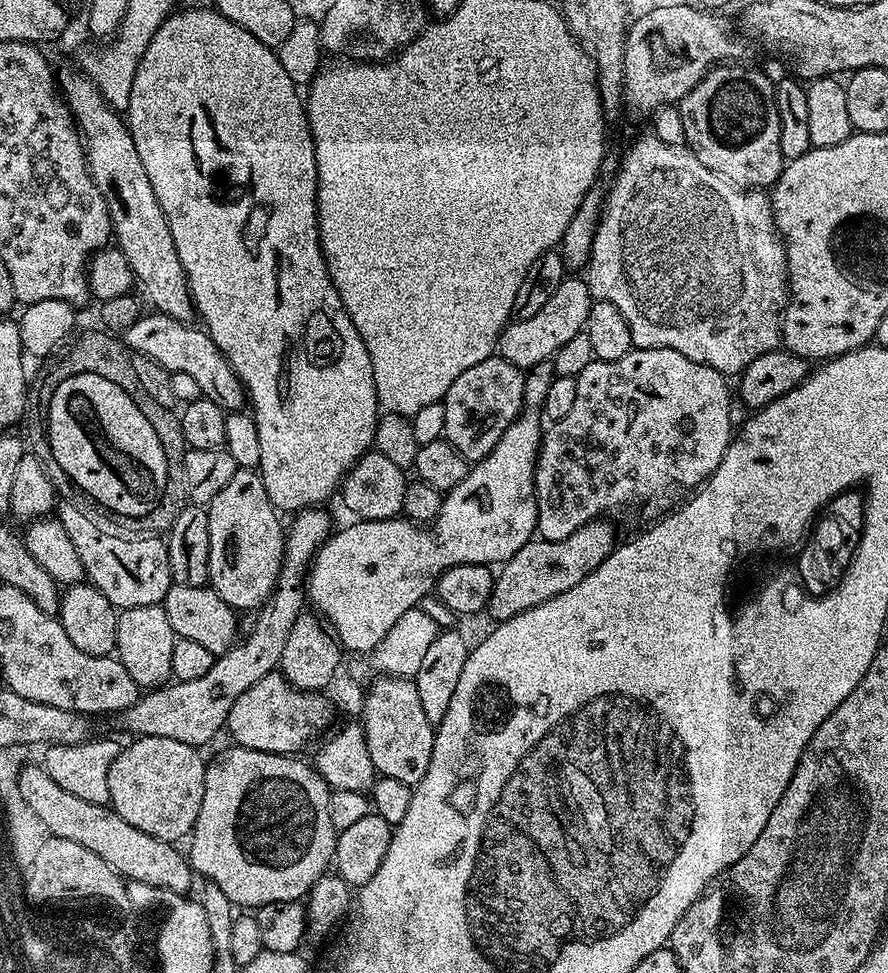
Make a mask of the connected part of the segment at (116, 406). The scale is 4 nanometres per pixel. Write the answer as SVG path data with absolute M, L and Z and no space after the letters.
M78 374L58 385L46 412L47 451L77 487L116 515L137 517L154 510L166 486L166 455L154 427L130 394L109 379Z

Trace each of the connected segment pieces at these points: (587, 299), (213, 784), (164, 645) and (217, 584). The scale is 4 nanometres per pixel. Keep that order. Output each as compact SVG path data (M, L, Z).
M564 279L558 286L558 290L554 290L550 302L546 302L546 306L542 306L542 310L538 310L538 314L533 314L530 318L512 320L504 325L498 341L499 356L521 370L551 361L558 346L570 342L570 338L574 338L574 334L584 330L584 323L587 322L592 309L592 301L592 291L588 288L587 279Z
M228 746L225 752L217 754L213 760L207 761L204 770L204 789L202 790L202 810L198 810L198 818L194 822L190 833L192 845L186 848L186 855L189 864L192 865L193 873L200 872L205 877L205 881L210 882L226 894L232 905L242 907L244 910L255 910L261 908L264 904L270 902L290 902L291 900L303 901L308 895L309 889L314 882L322 875L329 871L336 855L336 837L338 835L336 827L330 822L329 795L330 789L328 783L321 778L316 772L315 767L303 764L302 761L296 760L295 755L281 754L279 752L259 752L249 748L239 746Z
M155 604L125 608L116 618L115 655L122 662L122 666L126 666L126 674L130 674L130 678L134 678L134 682L142 690L163 688L172 680L170 657L177 638L163 606Z
M237 468L234 478L206 507L210 528L208 584L232 608L259 609L276 588L286 535L285 525L280 525L281 513L270 502L259 471Z

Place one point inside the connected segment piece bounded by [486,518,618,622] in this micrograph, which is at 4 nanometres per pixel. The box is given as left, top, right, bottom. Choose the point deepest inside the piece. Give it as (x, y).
(543, 569)

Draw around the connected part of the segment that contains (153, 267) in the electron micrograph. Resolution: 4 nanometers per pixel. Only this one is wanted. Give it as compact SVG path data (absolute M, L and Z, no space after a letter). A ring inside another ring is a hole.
M73 68L59 73L58 84L86 141L88 172L106 202L115 247L126 258L139 287L140 284L144 287L143 299L148 299L155 311L175 320L191 321L194 309L186 270L182 270L178 250L174 250L166 214L162 214L162 206L158 206L158 198L154 198L154 186L150 186L150 178L146 178L146 169L142 167L142 158L138 158L138 146L134 146L125 117L108 105L89 76Z

